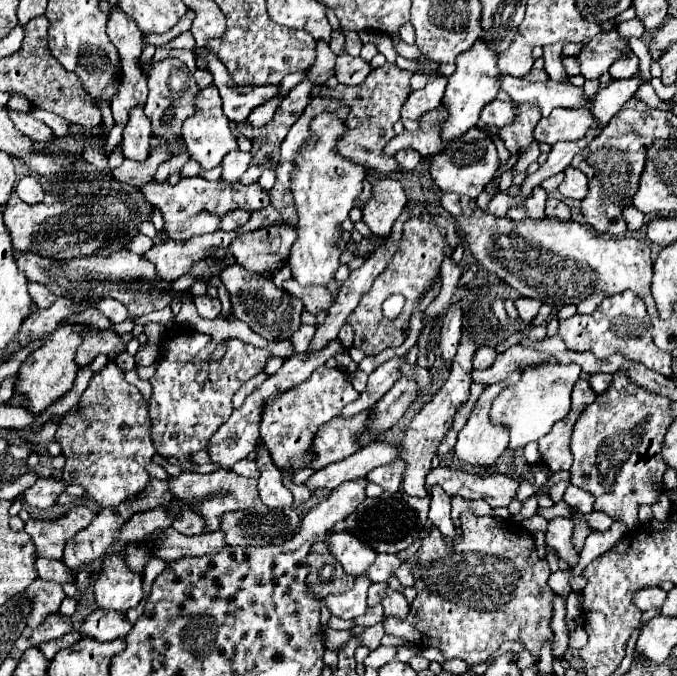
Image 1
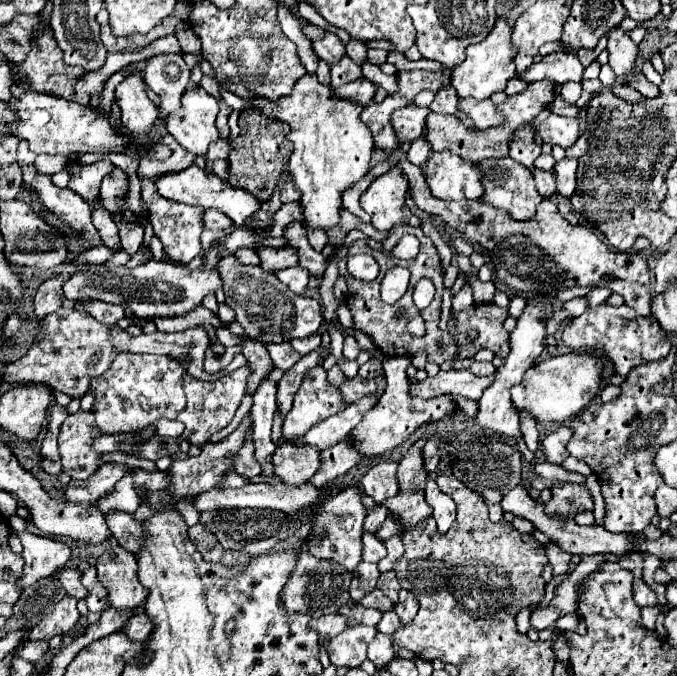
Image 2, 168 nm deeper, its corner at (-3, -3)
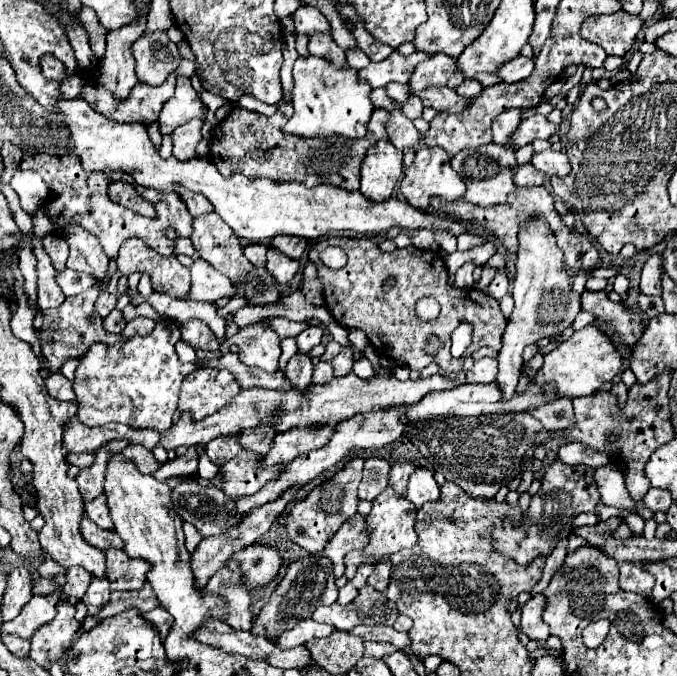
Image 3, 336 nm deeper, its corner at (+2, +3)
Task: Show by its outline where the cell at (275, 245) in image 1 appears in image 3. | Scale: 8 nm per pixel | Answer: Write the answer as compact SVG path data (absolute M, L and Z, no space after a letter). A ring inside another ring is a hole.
M276 236L272 240L272 246L278 248L282 254L294 258L294 260L300 260L300 256L304 254L304 250L308 248L308 240L304 238L296 238L296 236Z

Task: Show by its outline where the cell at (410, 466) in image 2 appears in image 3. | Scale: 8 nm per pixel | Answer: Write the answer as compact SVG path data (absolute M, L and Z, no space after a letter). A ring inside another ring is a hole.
M390 486L372 502L372 510L366 516L366 528L368 528L368 544L362 548L364 556L372 556L374 560L384 560L404 548L412 548L418 542L418 534L414 532L416 522L416 506L408 502L406 498L398 498Z

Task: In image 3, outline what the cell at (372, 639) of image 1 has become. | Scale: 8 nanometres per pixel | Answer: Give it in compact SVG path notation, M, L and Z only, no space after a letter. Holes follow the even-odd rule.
M364 642L364 648L366 648L364 656L370 656L370 658L384 658L396 652L396 648L386 642Z

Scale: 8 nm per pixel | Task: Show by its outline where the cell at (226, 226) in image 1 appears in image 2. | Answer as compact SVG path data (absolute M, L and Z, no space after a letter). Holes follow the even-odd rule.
M213 208L205 210L203 220L205 220L205 228L209 228L209 230L225 230L225 228L231 228L231 224L233 224L229 220L229 216L225 216L223 212L217 212Z

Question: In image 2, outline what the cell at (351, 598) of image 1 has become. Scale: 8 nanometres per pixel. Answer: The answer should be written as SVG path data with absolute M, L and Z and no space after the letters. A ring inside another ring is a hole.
M333 612L329 616L323 616L323 618L313 620L309 626L313 630L317 630L321 634L321 638L323 636L331 636L333 638L333 636L341 634L347 628L347 620L345 620L345 616L341 616L341 612Z

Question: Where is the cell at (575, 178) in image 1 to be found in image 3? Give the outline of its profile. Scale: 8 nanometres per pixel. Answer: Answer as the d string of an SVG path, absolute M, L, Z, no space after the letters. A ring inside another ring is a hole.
M544 150L544 152L534 152L532 154L532 166L546 176L566 176L570 172L570 162L564 152L554 152L554 150Z

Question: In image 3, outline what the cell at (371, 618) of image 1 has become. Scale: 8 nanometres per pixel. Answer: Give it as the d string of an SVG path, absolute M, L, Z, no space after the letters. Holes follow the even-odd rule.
M334 602L330 606L318 606L312 612L312 620L330 624L336 630L350 630L350 628L354 628L354 626L360 624L358 610L356 610L354 602L350 602L348 606L340 606L338 602Z

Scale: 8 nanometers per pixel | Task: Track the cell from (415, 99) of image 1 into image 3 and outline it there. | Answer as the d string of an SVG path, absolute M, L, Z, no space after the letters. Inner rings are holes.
M280 104L278 110L272 116L262 116L256 112L250 112L246 108L232 108L230 114L216 124L208 148L208 160L222 172L222 176L230 176L234 172L244 174L246 178L272 178L274 182L300 182L308 188L318 186L318 184L332 184L344 190L358 190L360 186L360 164L364 160L366 148L376 144L380 138L386 138L386 122L388 122L388 112L386 110L374 110L372 118L368 120L368 134L360 140L352 138L296 138L292 134L282 132L282 124L286 124L292 116L292 106L290 104Z

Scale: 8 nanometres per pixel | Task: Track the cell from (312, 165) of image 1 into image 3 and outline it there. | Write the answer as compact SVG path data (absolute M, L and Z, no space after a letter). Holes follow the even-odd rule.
M306 56L296 60L292 76L294 76L294 90L292 90L294 116L292 120L286 122L284 132L298 134L304 138L330 136L330 134L362 138L368 132L366 122L370 120L370 114L374 110L368 98L372 88L368 86L368 82L358 78L358 70L350 66L338 68L324 58Z

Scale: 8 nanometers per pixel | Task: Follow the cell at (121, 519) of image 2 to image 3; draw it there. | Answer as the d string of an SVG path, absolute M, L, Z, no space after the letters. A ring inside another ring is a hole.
M100 494L98 498L86 502L84 510L86 510L86 516L92 518L92 522L96 522L100 528L112 530L112 520L108 516L108 506L106 506L106 496L104 494Z

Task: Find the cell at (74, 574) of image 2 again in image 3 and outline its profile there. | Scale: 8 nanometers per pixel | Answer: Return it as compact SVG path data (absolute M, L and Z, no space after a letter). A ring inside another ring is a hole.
M80 566L70 568L68 574L66 574L64 596L66 596L66 598L70 598L70 596L82 598L82 596L86 594L90 582L92 582L92 574L88 574L88 570L84 570L84 568L80 568Z

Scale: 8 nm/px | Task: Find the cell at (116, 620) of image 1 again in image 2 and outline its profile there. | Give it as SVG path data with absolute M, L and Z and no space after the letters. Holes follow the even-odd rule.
M147 614L133 616L129 620L129 624L125 624L125 628L121 628L121 632L125 632L125 636L129 636L129 640L135 640L135 642L145 642L147 636L151 634L151 630L153 630L153 624L149 622Z

